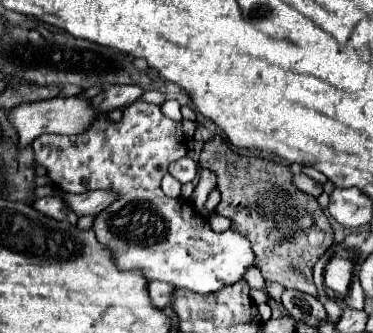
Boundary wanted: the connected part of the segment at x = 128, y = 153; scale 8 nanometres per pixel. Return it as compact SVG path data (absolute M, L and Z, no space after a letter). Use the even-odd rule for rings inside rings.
M138 101L138 103L132 103L130 107L124 109L122 119L120 119L118 123L96 121L96 123L90 127L90 131L84 131L82 135L40 135L38 139L34 139L32 147L34 147L34 153L36 153L36 163L48 171L48 177L50 177L62 191L66 191L66 193L84 193L84 191L94 191L94 189L110 189L110 191L116 191L116 193L118 193L118 201L116 201L114 205L110 205L106 211L102 211L100 215L96 215L94 231L96 231L96 235L98 235L98 241L104 243L104 245L108 245L108 247L112 249L114 259L116 259L116 265L118 265L120 269L142 269L148 281L158 279L158 281L172 283L174 287L184 287L184 289L190 289L190 291L196 291L196 293L214 293L214 291L220 291L220 289L226 287L226 285L238 283L250 267L258 267L258 259L256 259L256 255L254 255L254 251L252 251L252 247L250 247L250 241L248 241L246 237L242 237L240 233L236 233L236 231L232 231L232 229L228 229L228 231L224 231L224 233L212 231L208 219L202 217L196 209L192 209L192 205L190 205L186 199L168 199L168 197L162 193L160 181L162 181L164 173L168 171L168 165L170 165L172 161L178 161L180 157L184 157L184 155L188 153L188 149L186 149L186 139L184 139L184 135L182 135L182 123L176 123L176 121L168 119L166 115L162 115L160 107L150 105L150 103L144 103L144 101Z

